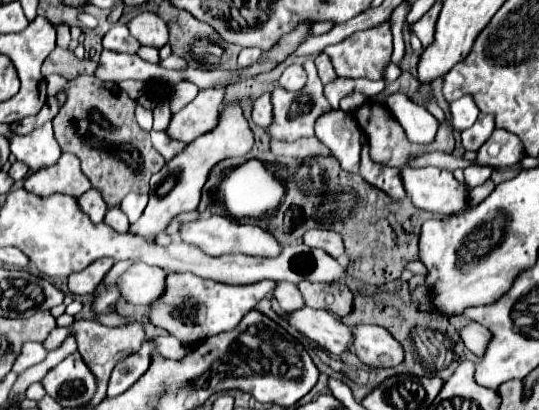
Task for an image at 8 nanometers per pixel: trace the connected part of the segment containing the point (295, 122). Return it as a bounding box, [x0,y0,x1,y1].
[267,61,331,141]

